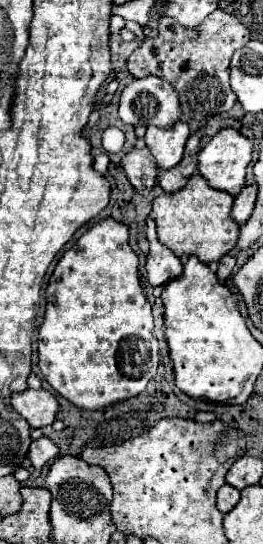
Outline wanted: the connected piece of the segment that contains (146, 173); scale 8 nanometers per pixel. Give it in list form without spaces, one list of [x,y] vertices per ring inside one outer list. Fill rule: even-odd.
[[[132,147],[132,151],[128,151],[122,157],[120,165],[136,191],[142,193],[142,191],[150,191],[154,187],[158,169],[156,169],[156,163],[152,161],[152,155],[148,153],[146,147],[142,147],[142,149]]]

